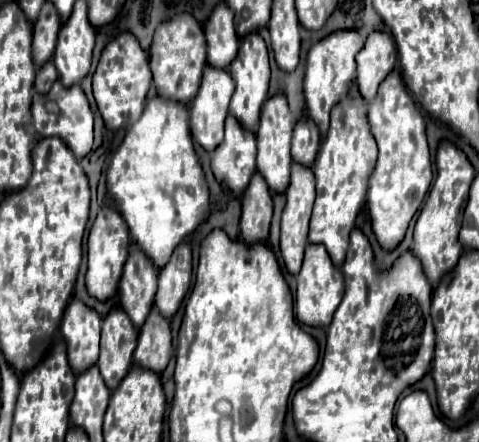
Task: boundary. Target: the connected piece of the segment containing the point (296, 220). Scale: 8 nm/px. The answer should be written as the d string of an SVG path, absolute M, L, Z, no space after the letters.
M293 164L291 168L291 184L287 188L287 206L283 210L281 218L281 254L283 262L289 274L297 276L301 270L303 262L303 252L307 246L307 232L309 232L309 218L311 218L311 208L315 202L315 176L311 168L305 168L301 164Z

